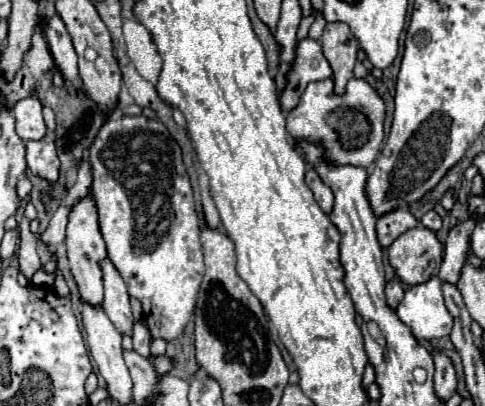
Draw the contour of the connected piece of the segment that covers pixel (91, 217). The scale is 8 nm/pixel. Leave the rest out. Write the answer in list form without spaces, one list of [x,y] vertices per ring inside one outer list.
[[[87,195],[81,203],[77,203],[69,215],[69,225],[67,225],[67,253],[69,253],[69,269],[75,277],[75,283],[79,287],[81,301],[87,301],[89,305],[101,305],[103,301],[103,269],[101,261],[107,259],[105,251],[105,241],[99,233],[97,225],[97,211],[93,197]]]

